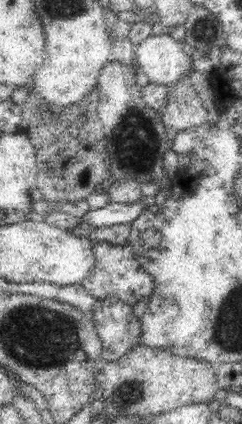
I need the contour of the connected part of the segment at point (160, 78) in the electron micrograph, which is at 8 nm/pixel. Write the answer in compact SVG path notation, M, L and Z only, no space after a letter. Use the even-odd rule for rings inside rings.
M168 34L149 36L136 47L134 63L149 77L149 83L169 86L194 72L184 45Z

